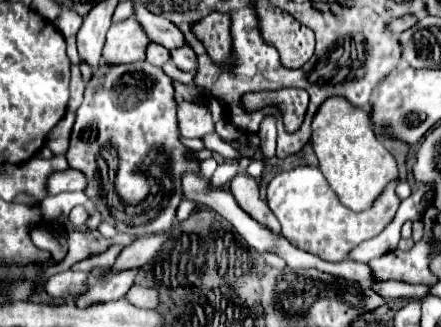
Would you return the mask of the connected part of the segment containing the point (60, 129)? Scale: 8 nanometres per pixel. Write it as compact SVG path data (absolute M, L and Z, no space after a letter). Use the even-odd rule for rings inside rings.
M67 112L67 114L61 118L61 122L47 132L45 146L47 146L49 150L55 150L55 154L65 154L67 148L69 148L69 138L71 138L73 122L75 122L75 114L73 114L73 112Z

